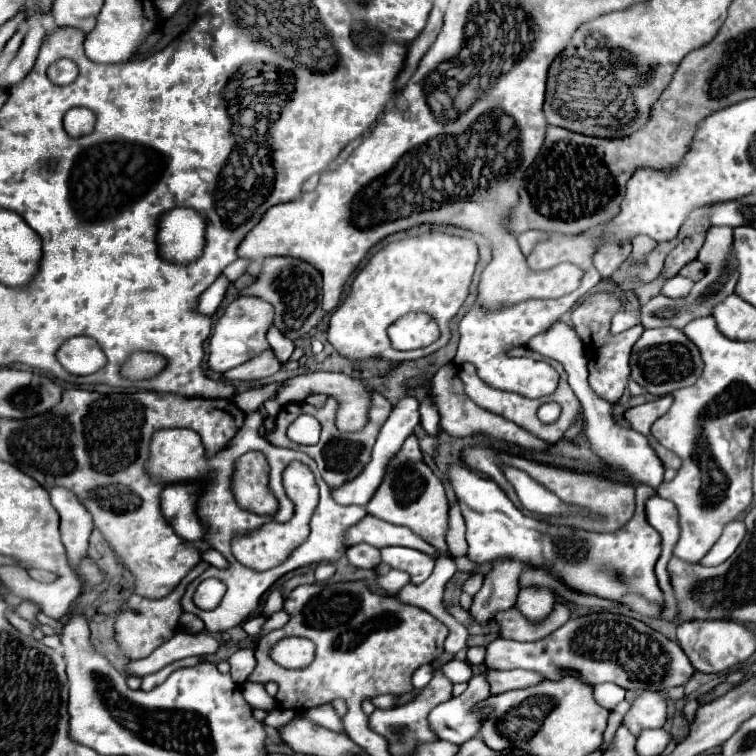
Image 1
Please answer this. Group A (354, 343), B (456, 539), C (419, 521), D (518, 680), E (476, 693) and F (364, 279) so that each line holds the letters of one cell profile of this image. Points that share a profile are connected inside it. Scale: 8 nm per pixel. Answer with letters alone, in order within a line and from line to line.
A F
B
C
D
E

